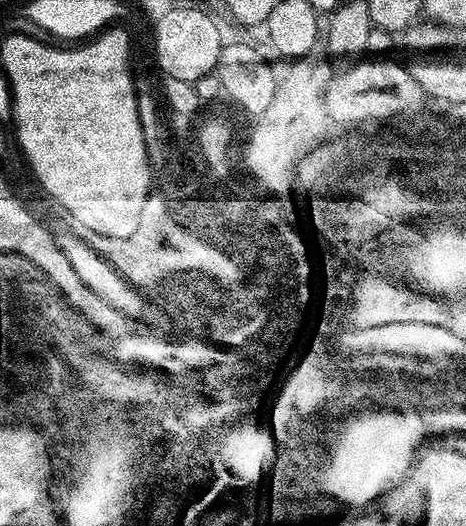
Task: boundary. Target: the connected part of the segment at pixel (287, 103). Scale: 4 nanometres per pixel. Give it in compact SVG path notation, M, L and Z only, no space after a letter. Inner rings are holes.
M317 58L276 60L273 63L273 71L278 75L275 94L262 113L254 116L257 129L249 149L249 165L273 189L287 189L295 161L303 159L309 150L328 138L331 122L326 93L335 73Z

